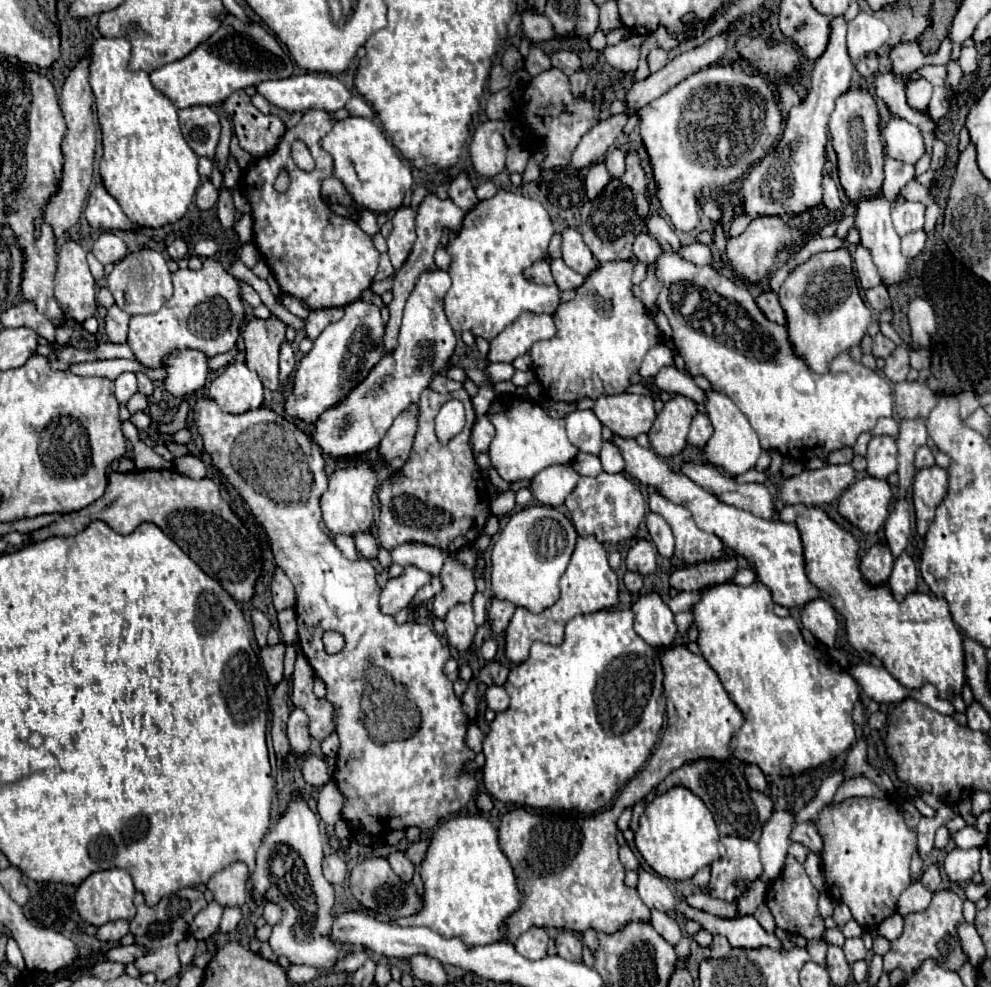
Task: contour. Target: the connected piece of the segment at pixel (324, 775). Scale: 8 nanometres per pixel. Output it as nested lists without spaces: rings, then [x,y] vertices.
[[[308,754],[304,756],[302,760],[302,774],[304,774],[304,780],[310,784],[310,786],[316,786],[316,788],[322,788],[324,784],[330,782],[330,774],[328,774],[328,766],[324,762],[322,756],[316,756],[316,754]]]

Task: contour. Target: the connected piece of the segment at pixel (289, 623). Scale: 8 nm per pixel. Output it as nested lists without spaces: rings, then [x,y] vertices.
[[[282,610],[282,612],[278,612],[278,626],[280,626],[280,632],[282,632],[282,640],[286,644],[298,640],[294,610]]]

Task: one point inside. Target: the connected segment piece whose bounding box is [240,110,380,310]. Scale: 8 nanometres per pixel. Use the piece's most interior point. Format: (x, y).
(327, 261)

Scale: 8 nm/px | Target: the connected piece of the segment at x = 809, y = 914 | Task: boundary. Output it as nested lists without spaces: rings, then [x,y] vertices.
[[[794,856],[786,858],[786,866],[780,874],[780,878],[770,886],[768,890],[768,908],[774,912],[776,918],[776,926],[786,928],[786,930],[796,930],[798,934],[802,934],[808,940],[808,954],[810,960],[824,966],[826,964],[826,950],[828,950],[828,942],[824,940],[824,918],[818,914],[818,896],[820,892],[812,886],[804,864],[800,864]]]

